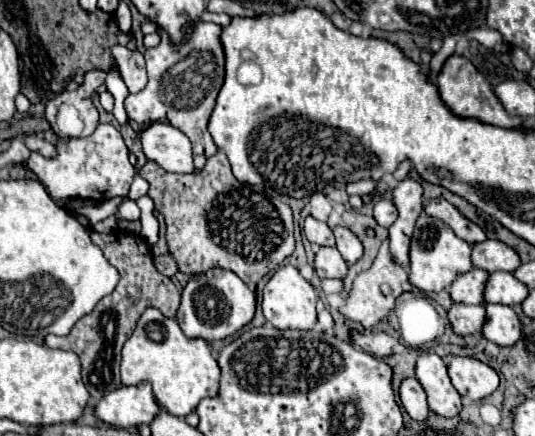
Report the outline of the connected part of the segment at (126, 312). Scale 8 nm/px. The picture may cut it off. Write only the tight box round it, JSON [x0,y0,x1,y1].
[44,232,180,402]

